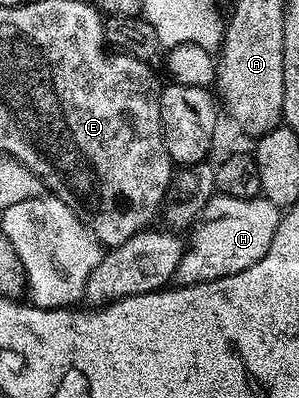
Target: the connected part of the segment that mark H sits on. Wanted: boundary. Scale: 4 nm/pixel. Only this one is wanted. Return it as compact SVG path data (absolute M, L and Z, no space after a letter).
M215 195L205 204L205 209L192 230L194 233L187 237L189 246L177 268L176 284L198 285L247 271L247 267L259 263L259 259L267 255L267 247L271 247L271 239L275 239L275 231L282 216L279 206L263 196L231 199Z

